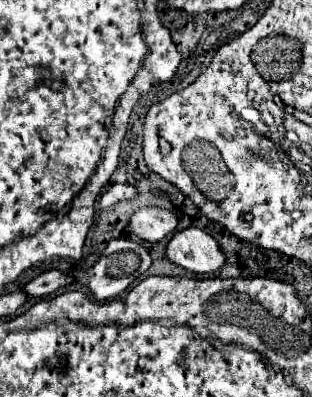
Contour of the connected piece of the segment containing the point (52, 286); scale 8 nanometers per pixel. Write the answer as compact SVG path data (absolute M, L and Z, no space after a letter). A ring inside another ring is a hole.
M48 270L48 272L42 272L38 278L34 278L32 282L28 282L24 286L24 292L28 296L42 298L42 296L48 296L48 294L56 292L62 286L68 286L70 282L72 282L72 276L68 276L60 270Z

